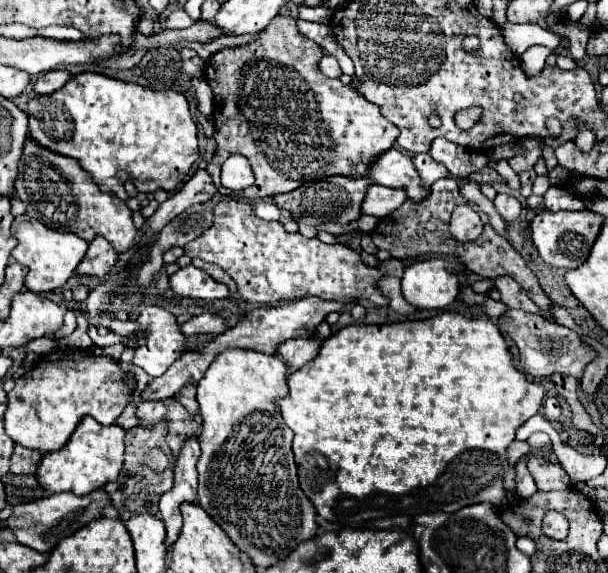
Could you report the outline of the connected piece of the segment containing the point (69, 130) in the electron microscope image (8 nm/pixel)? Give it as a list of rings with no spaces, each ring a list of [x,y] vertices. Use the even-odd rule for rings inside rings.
[[[78,73],[50,95],[38,95],[28,103],[30,135],[44,147],[52,147],[80,161],[94,183],[108,191],[118,189],[122,179],[132,179],[138,191],[172,191],[188,175],[192,163],[200,159],[198,127],[190,115],[190,103],[180,91],[150,91],[148,87],[118,81],[100,73]]]

